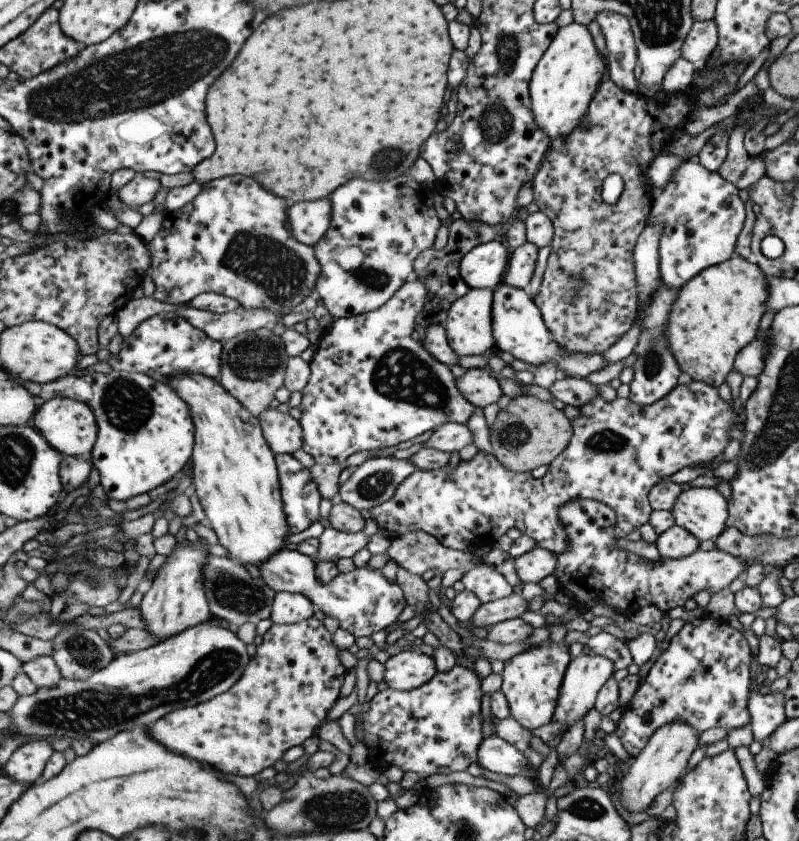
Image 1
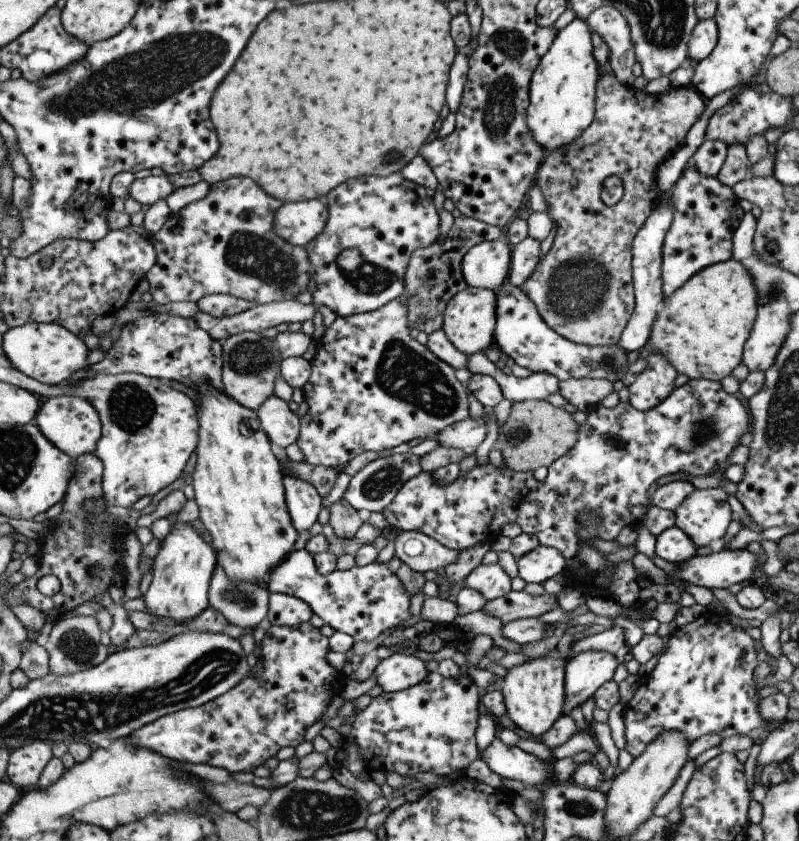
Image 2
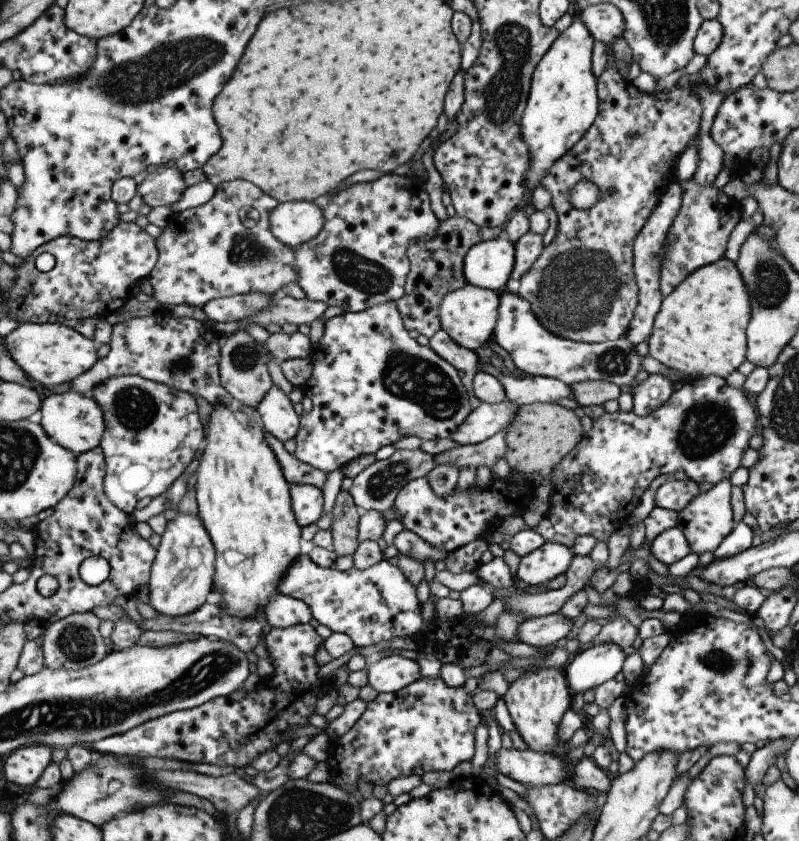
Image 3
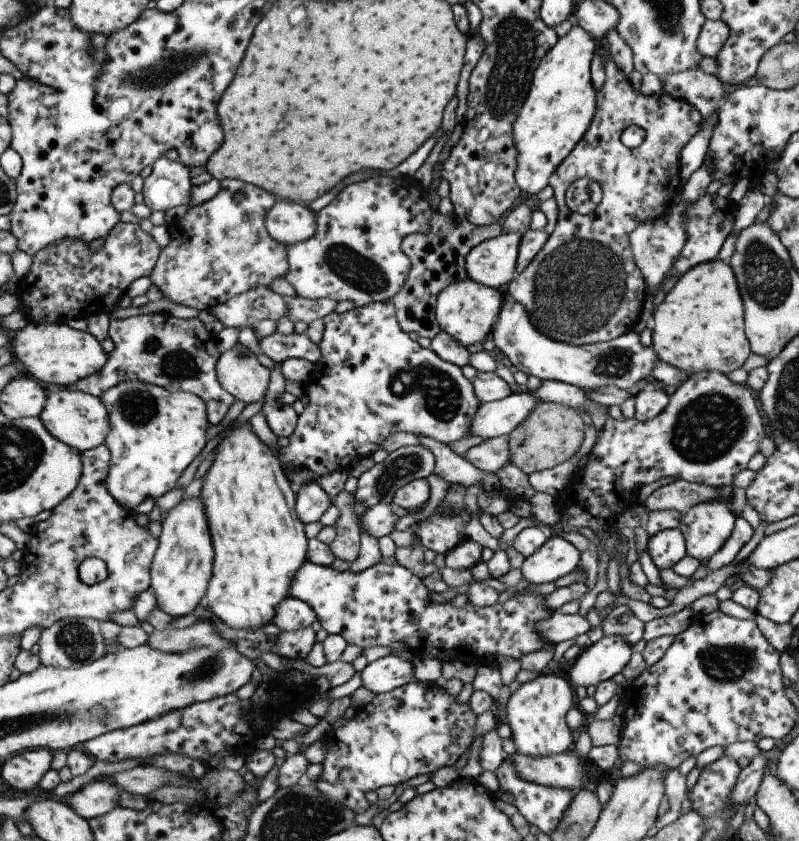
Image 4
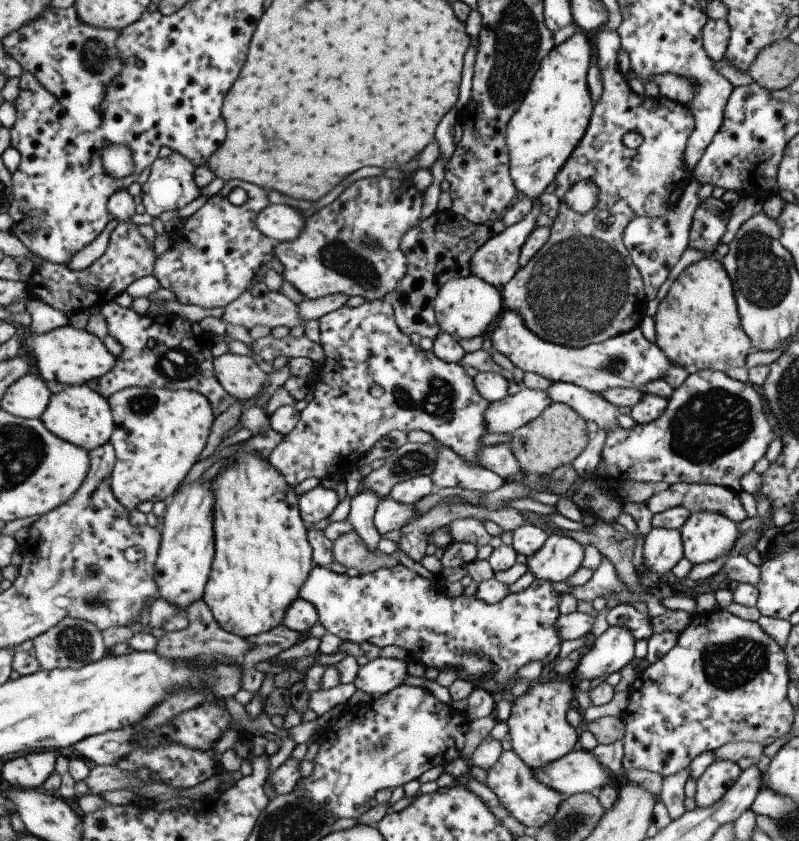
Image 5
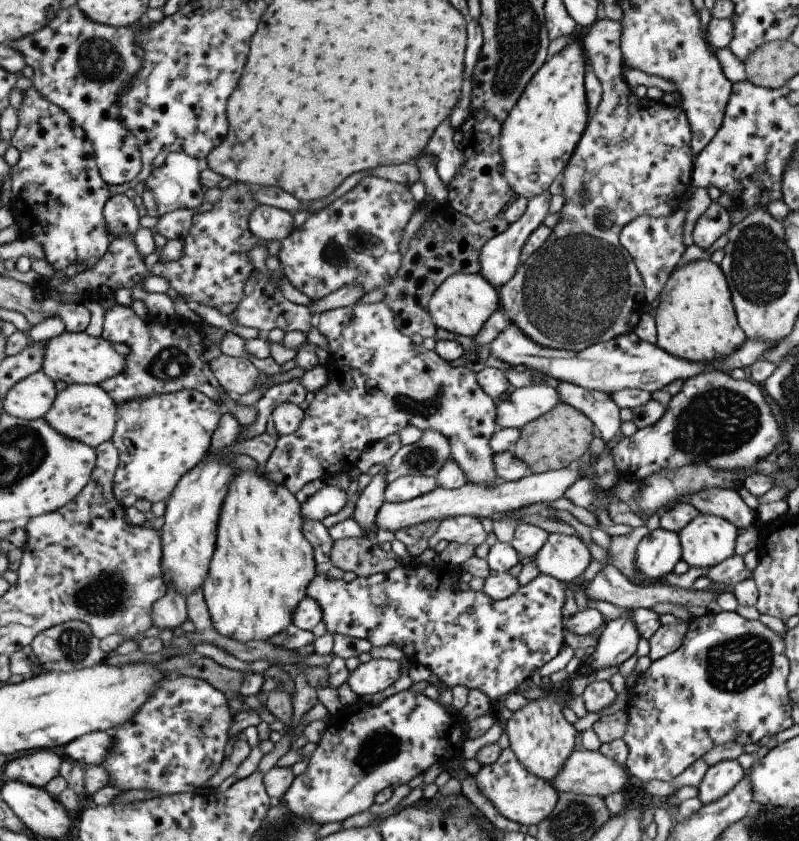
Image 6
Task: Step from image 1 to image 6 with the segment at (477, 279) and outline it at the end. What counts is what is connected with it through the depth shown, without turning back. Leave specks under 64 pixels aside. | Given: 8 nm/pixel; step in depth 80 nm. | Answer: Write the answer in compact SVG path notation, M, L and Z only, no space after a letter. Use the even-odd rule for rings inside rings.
M545 192L528 199L523 214L515 222L508 224L503 232L492 236L480 248L477 262L478 273L491 286L497 289L513 276L516 268L521 263L520 258L527 237L542 223L543 218L547 215L547 206L550 196L548 192Z

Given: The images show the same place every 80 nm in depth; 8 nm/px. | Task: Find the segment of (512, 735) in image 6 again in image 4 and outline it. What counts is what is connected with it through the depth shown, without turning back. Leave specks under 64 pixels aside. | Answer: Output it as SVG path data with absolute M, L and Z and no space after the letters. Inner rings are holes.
M537 674L520 678L519 687L506 702L507 726L517 752L534 757L565 753L574 744L573 732L567 728L565 713L576 704L574 689L568 680L557 674Z

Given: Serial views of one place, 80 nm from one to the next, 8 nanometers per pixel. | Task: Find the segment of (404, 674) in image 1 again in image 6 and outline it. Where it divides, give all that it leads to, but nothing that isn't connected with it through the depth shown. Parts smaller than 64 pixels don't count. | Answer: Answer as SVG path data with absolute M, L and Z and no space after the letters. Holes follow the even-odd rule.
M370 659L348 674L346 683L358 699L367 699L375 692L385 690L399 678L399 661L388 659Z

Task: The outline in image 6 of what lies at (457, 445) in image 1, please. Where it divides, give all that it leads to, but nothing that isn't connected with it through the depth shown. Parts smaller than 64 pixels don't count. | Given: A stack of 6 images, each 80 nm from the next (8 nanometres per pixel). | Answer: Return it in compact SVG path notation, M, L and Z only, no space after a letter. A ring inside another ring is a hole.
M528 384L516 388L505 400L495 404L494 421L497 428L519 429L559 402L554 388Z

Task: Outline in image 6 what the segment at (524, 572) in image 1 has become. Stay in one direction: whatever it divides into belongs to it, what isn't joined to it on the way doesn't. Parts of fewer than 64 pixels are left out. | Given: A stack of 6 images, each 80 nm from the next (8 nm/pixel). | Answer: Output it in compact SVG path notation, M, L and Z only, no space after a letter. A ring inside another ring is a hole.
M549 533L531 561L542 575L568 584L579 578L593 558L579 537Z

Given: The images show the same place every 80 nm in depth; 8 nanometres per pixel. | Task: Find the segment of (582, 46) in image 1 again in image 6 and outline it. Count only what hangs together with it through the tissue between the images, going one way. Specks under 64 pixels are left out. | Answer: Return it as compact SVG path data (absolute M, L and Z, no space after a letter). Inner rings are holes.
M571 39L561 50L546 59L535 71L515 106L502 122L499 135L499 152L502 158L502 175L517 196L526 199L547 192L547 187L559 178L575 145L579 142L588 121L588 108L584 89L585 56L581 40Z

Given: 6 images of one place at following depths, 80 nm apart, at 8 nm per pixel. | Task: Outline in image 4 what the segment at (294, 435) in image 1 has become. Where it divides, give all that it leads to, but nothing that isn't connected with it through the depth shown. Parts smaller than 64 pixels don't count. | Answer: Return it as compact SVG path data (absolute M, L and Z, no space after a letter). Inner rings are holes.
M275 362L269 370L269 382L264 394L260 412L264 416L269 430L276 436L288 436L295 428L298 415L291 405L282 403L280 397L284 393L285 380L280 372L280 364Z

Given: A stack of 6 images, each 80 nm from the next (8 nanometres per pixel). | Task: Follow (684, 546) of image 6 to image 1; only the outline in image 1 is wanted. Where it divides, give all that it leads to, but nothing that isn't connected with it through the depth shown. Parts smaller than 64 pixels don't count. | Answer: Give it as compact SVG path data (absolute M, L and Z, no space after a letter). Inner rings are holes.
M689 487L682 490L675 498L670 513L674 524L684 528L699 542L707 539L713 540L723 529L728 515L726 500L717 492L715 487Z

